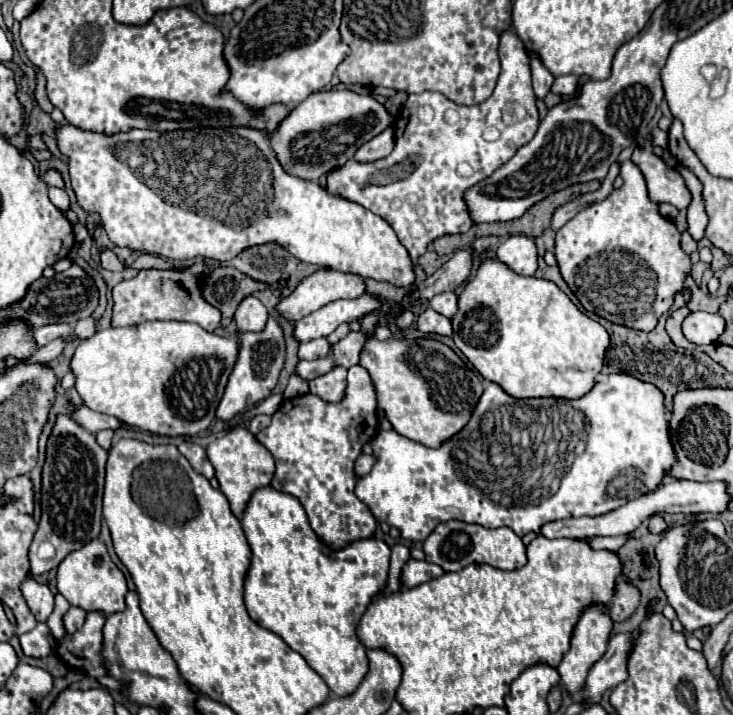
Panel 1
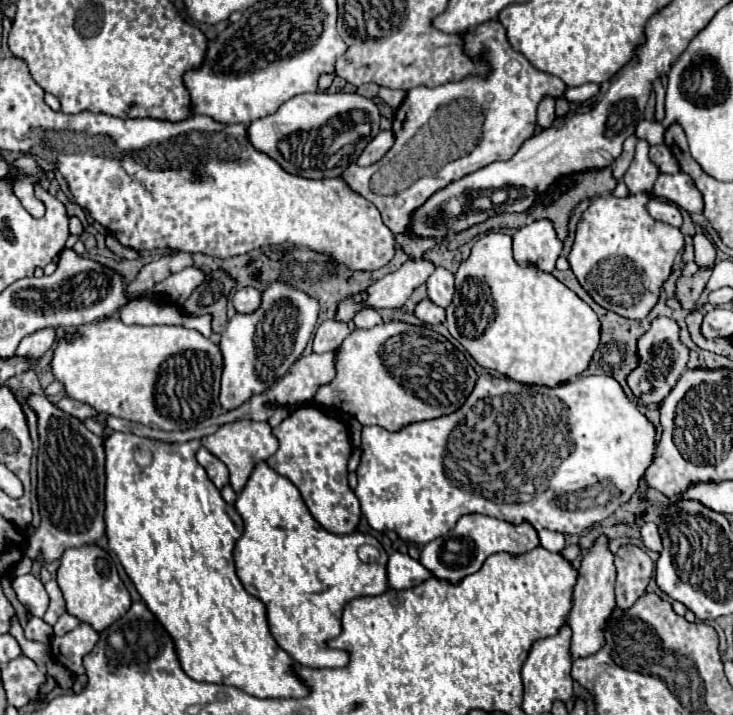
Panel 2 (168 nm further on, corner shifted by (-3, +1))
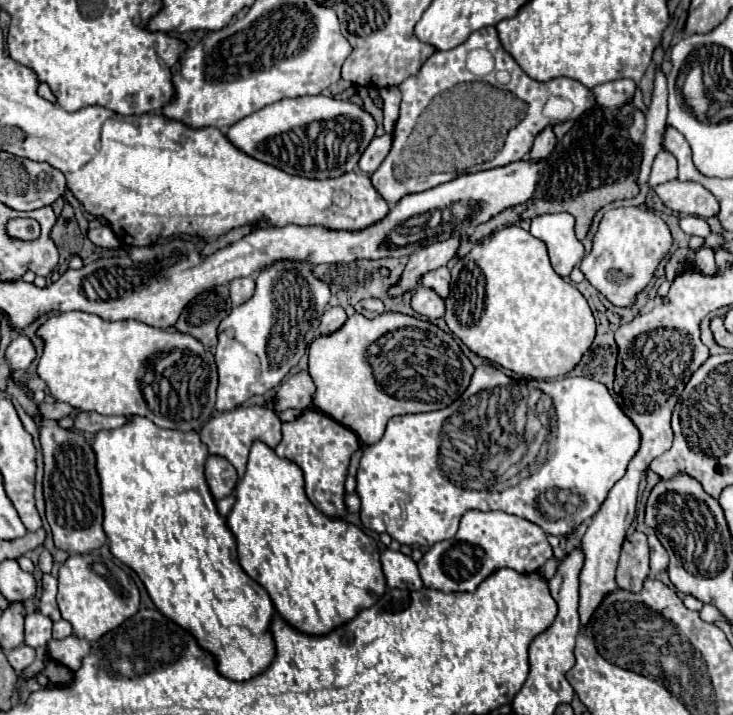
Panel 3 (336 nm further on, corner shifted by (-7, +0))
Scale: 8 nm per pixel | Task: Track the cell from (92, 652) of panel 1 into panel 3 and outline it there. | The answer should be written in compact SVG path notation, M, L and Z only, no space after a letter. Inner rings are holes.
M68 636L62 640L50 640L48 642L48 654L52 660L64 664L70 670L78 670L82 666L82 658L90 650L90 642L82 640L80 636Z

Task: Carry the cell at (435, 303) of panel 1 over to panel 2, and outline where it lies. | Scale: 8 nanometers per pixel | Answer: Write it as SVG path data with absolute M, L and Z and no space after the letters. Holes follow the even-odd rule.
M438 267L434 275L426 281L426 293L432 303L446 309L454 295L454 275L444 267Z

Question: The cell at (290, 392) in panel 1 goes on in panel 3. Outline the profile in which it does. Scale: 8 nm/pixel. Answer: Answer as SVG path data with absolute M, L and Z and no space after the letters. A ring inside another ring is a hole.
M356 312L338 332L312 340L308 372L316 384L314 406L356 432L364 444L374 444L392 416L434 412L458 400L474 366L456 340L432 322L398 312L368 320Z

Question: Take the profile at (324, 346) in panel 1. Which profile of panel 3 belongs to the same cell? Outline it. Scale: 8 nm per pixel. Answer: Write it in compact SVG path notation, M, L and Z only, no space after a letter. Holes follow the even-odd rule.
M340 306L328 308L320 320L320 334L330 336L330 332L336 332L342 324L346 324L346 312Z

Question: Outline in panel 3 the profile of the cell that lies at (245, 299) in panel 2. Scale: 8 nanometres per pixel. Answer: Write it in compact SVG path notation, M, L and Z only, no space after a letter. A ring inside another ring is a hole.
M236 278L230 282L230 298L232 304L244 304L254 294L254 278Z

